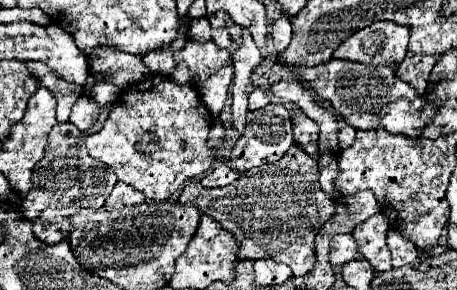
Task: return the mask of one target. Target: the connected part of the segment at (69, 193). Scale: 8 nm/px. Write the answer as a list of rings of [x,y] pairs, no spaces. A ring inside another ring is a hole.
[[[58,123],[50,137],[44,159],[34,167],[32,173],[32,189],[22,201],[22,213],[26,219],[34,221],[34,215],[44,209],[56,207],[92,207],[100,209],[116,185],[116,173],[102,165],[102,161],[88,155],[86,137],[90,133],[82,133],[72,123]]]

